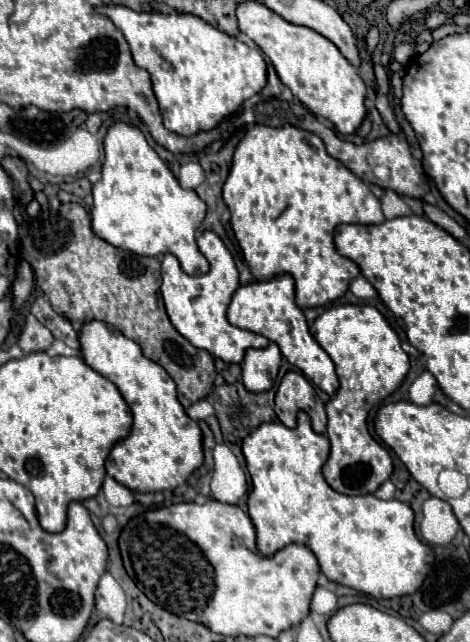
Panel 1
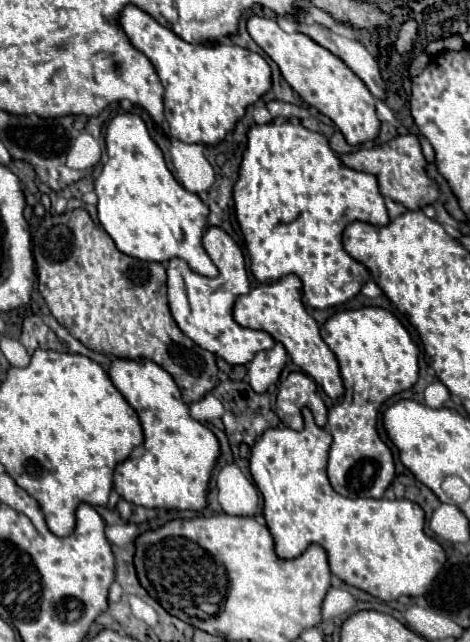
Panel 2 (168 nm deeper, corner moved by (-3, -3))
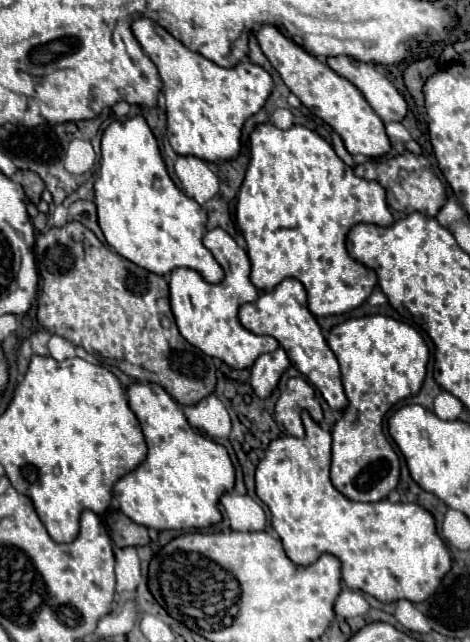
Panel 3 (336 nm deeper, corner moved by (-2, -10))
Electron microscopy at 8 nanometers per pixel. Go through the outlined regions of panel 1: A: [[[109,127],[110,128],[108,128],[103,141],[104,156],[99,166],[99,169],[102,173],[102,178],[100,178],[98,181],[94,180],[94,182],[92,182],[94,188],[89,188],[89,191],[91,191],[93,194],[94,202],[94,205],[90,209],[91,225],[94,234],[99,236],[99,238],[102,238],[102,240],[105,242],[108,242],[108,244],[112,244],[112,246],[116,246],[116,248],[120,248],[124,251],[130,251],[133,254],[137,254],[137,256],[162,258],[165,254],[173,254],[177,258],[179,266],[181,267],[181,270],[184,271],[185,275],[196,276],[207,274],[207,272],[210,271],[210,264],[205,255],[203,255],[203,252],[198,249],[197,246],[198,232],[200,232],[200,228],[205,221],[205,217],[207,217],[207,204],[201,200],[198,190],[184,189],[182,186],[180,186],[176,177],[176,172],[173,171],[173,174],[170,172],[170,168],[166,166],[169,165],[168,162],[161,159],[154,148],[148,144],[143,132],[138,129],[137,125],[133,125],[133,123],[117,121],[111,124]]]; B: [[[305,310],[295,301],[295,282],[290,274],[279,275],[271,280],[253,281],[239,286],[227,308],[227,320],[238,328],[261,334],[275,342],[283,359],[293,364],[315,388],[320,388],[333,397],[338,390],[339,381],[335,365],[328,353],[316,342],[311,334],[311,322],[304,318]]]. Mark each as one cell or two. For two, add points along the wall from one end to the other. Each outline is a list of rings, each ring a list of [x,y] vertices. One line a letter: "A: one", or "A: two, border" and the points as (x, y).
A: one
B: one

